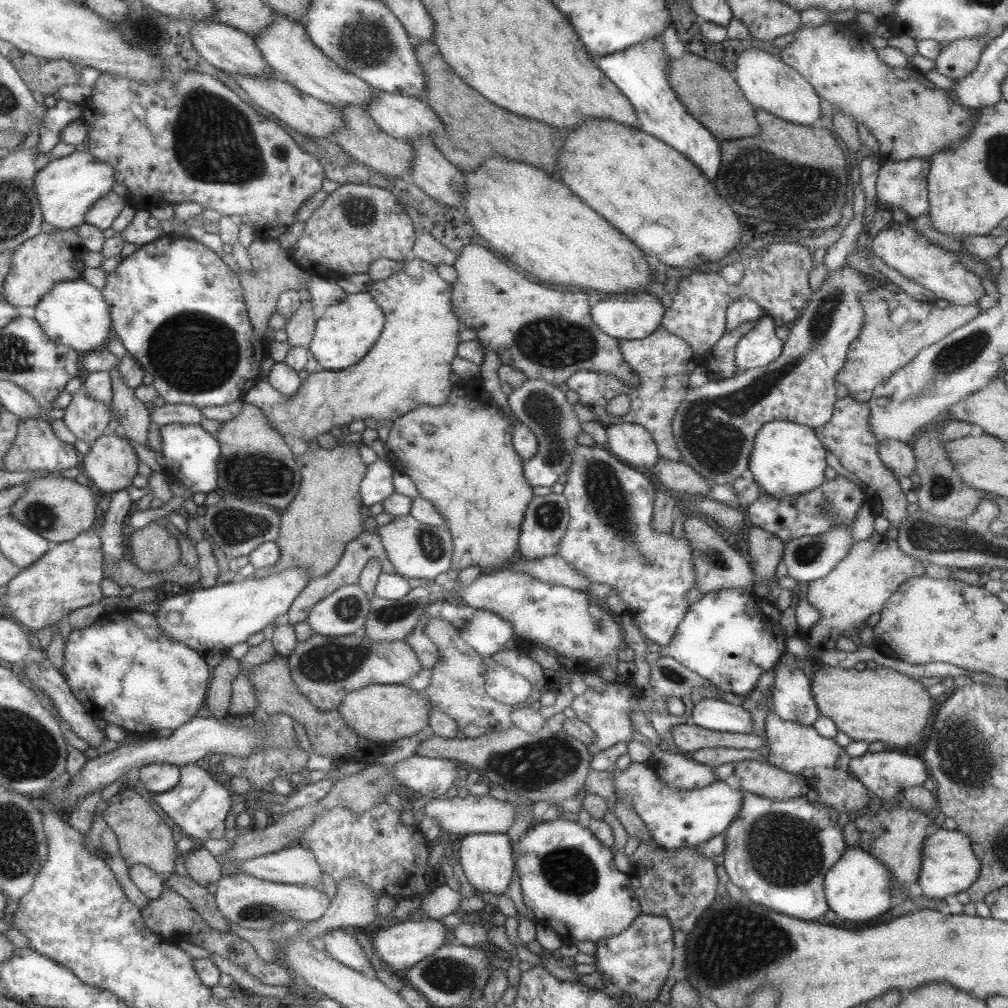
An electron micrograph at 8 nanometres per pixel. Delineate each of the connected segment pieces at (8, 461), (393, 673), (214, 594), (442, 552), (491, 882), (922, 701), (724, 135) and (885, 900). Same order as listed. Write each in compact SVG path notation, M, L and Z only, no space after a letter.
M21 420L19 434L14 439L14 445L4 455L4 470L6 472L24 472L48 470L68 470L68 468L80 467L82 455L76 450L74 444L66 443L56 437L52 427L39 420Z
M314 633L289 657L291 677L302 695L306 695L320 711L338 708L349 692L370 684L406 684L423 669L416 652L405 641L370 641L364 634L324 636Z
M292 567L265 578L251 576L208 588L196 586L189 588L188 594L164 600L154 615L164 634L174 641L187 644L204 659L216 654L226 655L226 651L235 644L246 642L249 636L276 620L285 620L292 602L310 580L308 569Z
M410 515L394 518L392 522L380 527L378 532L385 552L394 566L394 574L408 579L435 579L439 574L452 569L454 544L446 527L422 524Z
M504 833L469 834L461 838L460 864L473 888L481 894L492 892L504 894L515 872L514 848L511 838Z
M824 666L812 676L812 693L820 714L832 719L838 730L845 732L852 740L864 742L884 742L891 748L914 752L914 745L924 738L924 728L930 724L930 714L934 701L917 675L911 677L889 667L877 666L876 669L856 670L854 668L832 668Z
M684 53L679 60L669 60L667 78L679 102L720 140L746 138L760 133L754 106L743 96L742 89L730 72L702 56Z
M860 847L846 849L842 858L826 872L824 878L824 892L830 909L836 913L838 920L854 920L854 922L872 920L888 912L892 906L890 886L892 886L890 869Z

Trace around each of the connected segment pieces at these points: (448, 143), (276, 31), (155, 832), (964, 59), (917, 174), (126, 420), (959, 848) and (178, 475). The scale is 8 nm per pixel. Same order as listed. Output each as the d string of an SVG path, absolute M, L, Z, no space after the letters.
M433 41L419 42L415 46L415 53L426 78L424 102L440 117L444 126L442 131L430 133L431 140L460 172L475 172L488 157L506 157L525 162L544 170L548 175L556 172L556 152L562 148L566 130L552 128L543 122L518 116L494 105L454 73Z
M274 12L274 21L263 32L253 36L258 51L272 68L273 76L288 82L304 94L322 100L338 109L344 106L367 105L373 100L374 88L354 74L340 69L327 58L311 41L305 24Z
M126 786L120 793L112 796L103 816L108 826L116 833L121 855L129 866L146 864L159 874L174 874L176 858L180 853L172 837L172 828L152 809L152 804L146 798L142 798L133 787Z
M962 38L944 44L936 58L936 72L954 80L970 75L978 67L988 44L983 38Z
M914 157L888 161L879 169L877 197L882 207L898 208L914 219L930 210L929 161Z
M118 366L112 368L109 373L113 388L112 404L120 422L119 431L138 442L140 446L148 448L148 426L152 424L150 409L135 395L135 389L126 384Z
M940 828L931 830L922 844L922 868L920 884L923 894L928 898L944 899L948 894L957 895L967 891L980 874L980 861L974 856L974 849L970 837L958 829L948 830Z
M170 423L160 428L162 454L166 465L163 473L169 480L180 480L192 493L218 491L218 465L220 442L202 425Z

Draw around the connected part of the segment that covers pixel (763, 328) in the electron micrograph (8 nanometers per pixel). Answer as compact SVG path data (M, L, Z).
M765 315L736 345L737 374L741 371L766 366L782 354L784 342L776 335L772 317Z

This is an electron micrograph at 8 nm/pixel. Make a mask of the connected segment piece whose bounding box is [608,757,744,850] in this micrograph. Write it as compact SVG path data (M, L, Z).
M653 757L646 763L632 762L626 770L609 768L608 773L612 773L617 798L625 798L633 803L634 811L650 830L654 842L665 849L698 847L725 833L743 804L744 793L731 788L720 779L692 791L670 788L656 774L656 760Z

